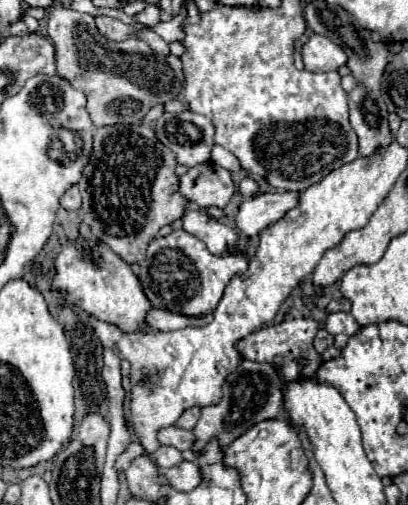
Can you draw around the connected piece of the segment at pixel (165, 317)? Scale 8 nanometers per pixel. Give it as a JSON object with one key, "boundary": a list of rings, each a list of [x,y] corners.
{"boundary":[[[151,309],[145,317],[145,323],[149,329],[157,329],[157,331],[175,331],[175,329],[183,329],[183,327],[197,327],[197,325],[207,325],[213,319],[213,315],[205,315],[201,319],[195,317],[185,317],[185,315],[177,315],[171,311],[163,311],[163,309]]]}

